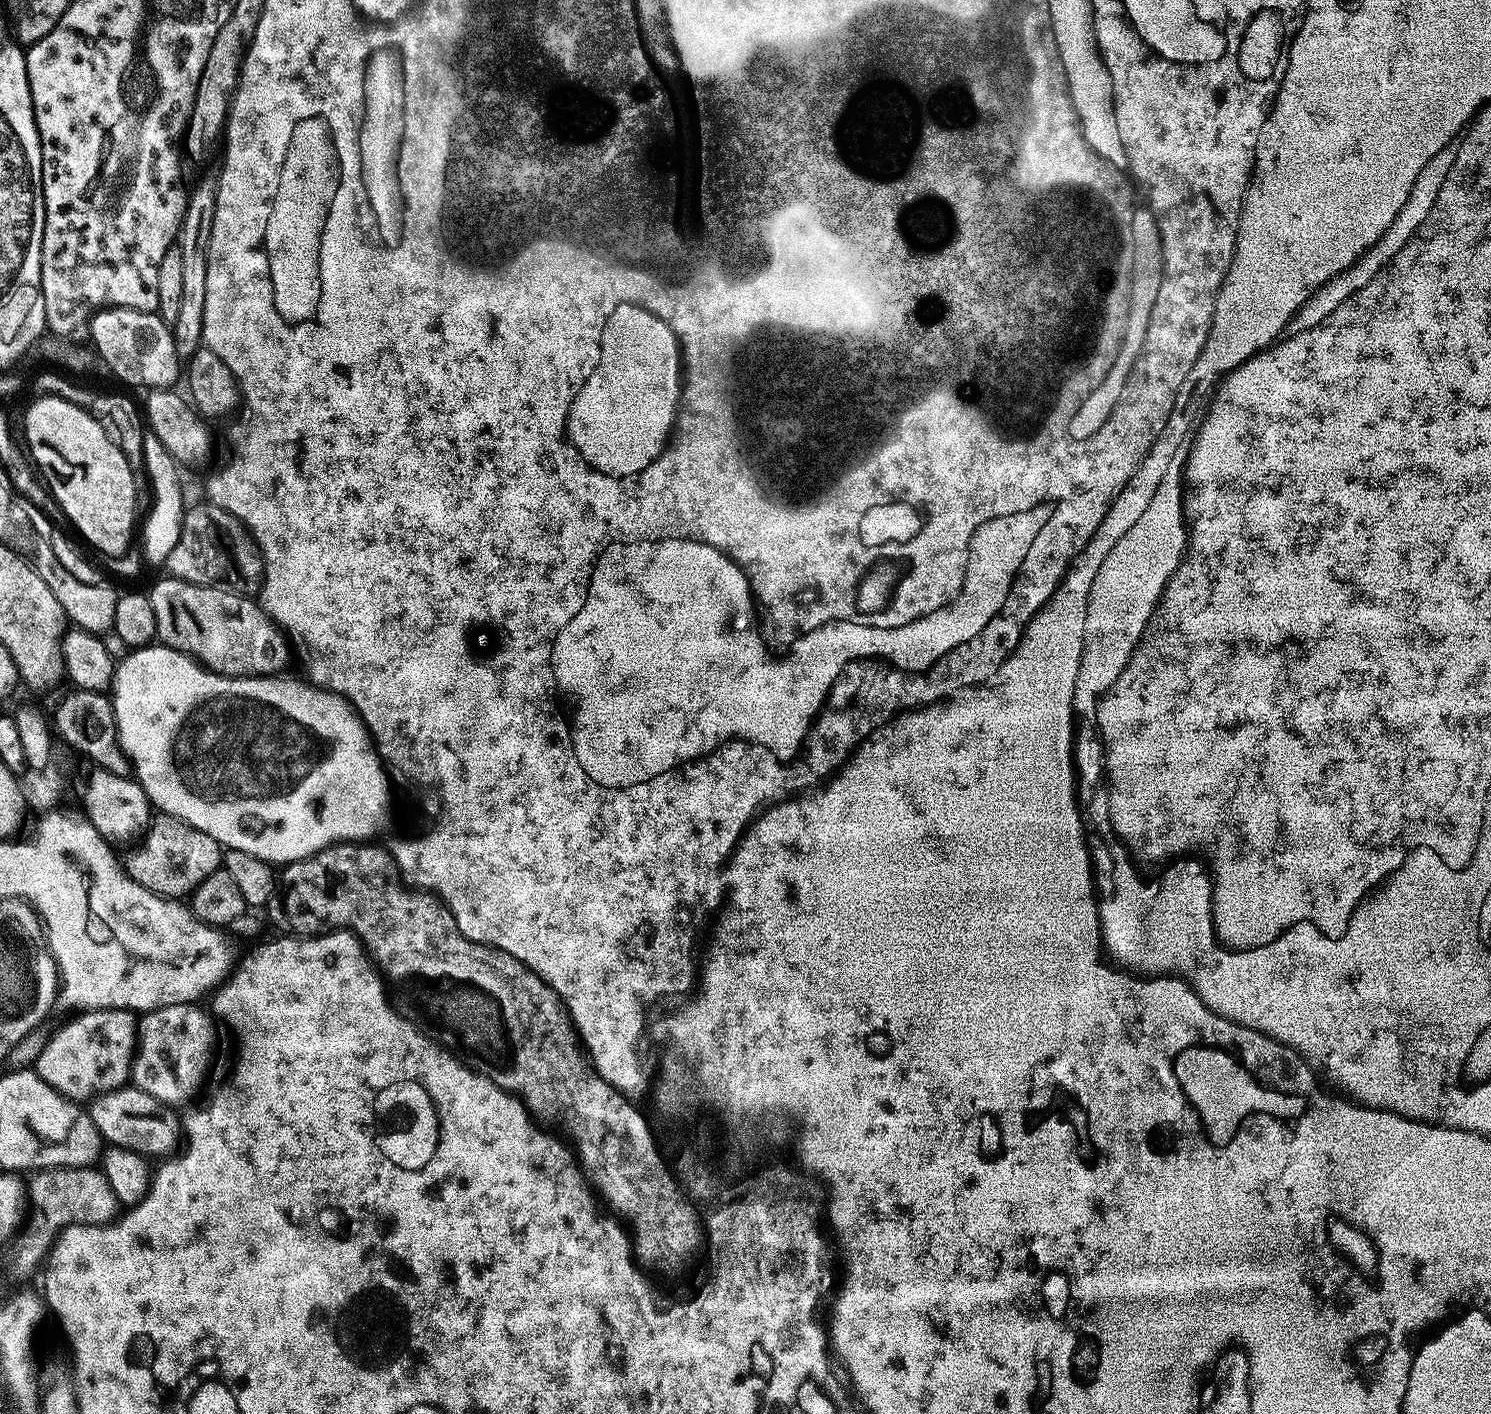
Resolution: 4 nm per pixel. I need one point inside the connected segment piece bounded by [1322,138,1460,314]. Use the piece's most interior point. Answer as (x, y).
(1412, 214)

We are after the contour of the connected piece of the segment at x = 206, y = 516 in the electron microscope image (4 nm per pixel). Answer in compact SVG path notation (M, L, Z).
M201 502L187 509L184 513L184 521L181 524L181 537L178 544L171 551L166 563L167 570L177 580L185 580L191 584L206 584L227 588L229 592L241 594L259 593L260 586L264 582L264 560L257 550L252 537L249 536L243 524L235 520L225 508L219 508L207 502Z

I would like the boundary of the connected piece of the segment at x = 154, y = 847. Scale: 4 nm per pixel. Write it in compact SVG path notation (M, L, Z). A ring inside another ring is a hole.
M163 814L153 815L143 836L144 841L128 857L123 857L122 867L131 880L138 882L146 890L169 898L184 898L202 882L206 882L206 878L210 878L210 874L221 871L222 845L214 838L210 838L210 834L202 834L202 830L198 830L178 818Z

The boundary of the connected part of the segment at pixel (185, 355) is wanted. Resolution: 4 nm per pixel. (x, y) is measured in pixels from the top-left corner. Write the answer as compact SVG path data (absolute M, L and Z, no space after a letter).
M215 171L208 172L200 180L196 189L187 195L188 205L184 207L184 218L180 223L178 247L182 254L182 295L178 318L170 325L176 352L181 361L187 362L202 346L202 310L206 308L206 262L208 261L208 243L216 205L218 176Z

